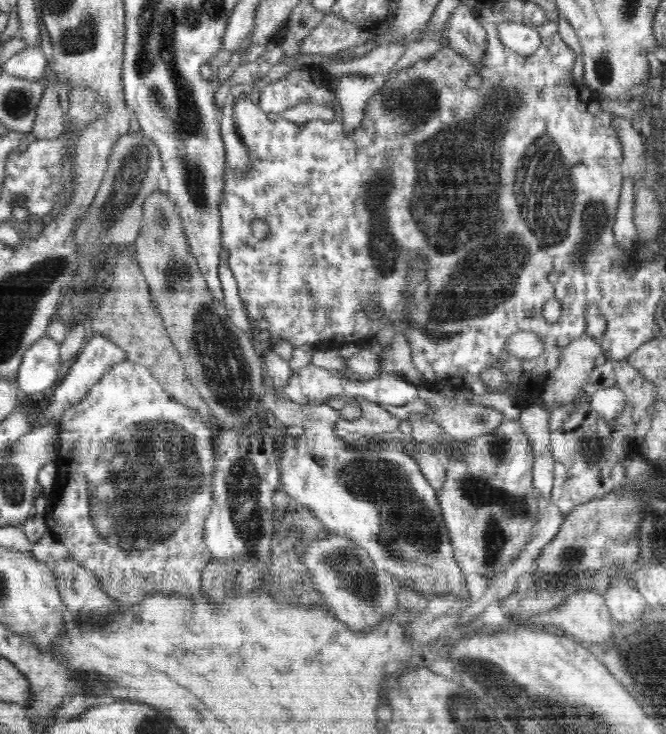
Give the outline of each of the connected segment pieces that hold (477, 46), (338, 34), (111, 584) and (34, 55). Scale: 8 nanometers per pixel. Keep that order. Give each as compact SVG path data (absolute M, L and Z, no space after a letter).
M460 4L451 12L444 28L444 46L464 56L470 63L481 65L488 50L487 31L471 8Z
M328 14L304 40L299 42L298 54L334 55L349 48L359 47L368 41L369 37L366 29Z
M131 360L116 364L104 374L82 402L68 406L62 414L59 427L59 453L55 456L57 464L57 481L52 486L49 505L45 514L50 531L56 539L70 551L72 558L88 569L100 579L102 589L117 602L136 606L148 594L179 594L186 598L200 598L201 580L204 568L212 559L204 540L205 520L213 504L213 488L211 483L215 464L215 430L216 428L194 414L184 403L169 398L162 389L161 384L154 378L145 366L136 364Z
M28 46L10 58L1 69L12 76L26 80L40 80L45 76L45 68L49 63L41 46Z

